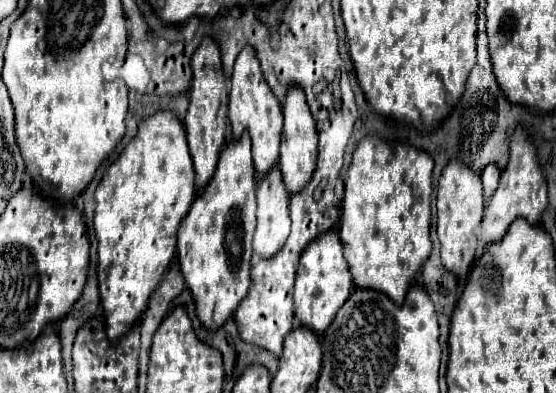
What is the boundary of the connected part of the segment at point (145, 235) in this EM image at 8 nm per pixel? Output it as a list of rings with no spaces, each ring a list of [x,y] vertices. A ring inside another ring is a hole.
[[[161,111],[139,123],[137,137],[123,149],[119,159],[109,165],[95,191],[95,233],[99,241],[99,293],[105,311],[105,327],[109,339],[117,339],[141,317],[149,295],[169,267],[175,245],[177,227],[195,197],[195,171],[187,149],[185,129],[171,111]]]

